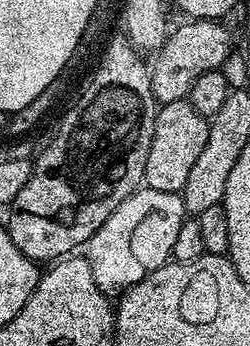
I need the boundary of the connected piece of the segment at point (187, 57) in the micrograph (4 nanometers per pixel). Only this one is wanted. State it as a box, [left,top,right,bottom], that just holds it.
[150,19,231,104]

